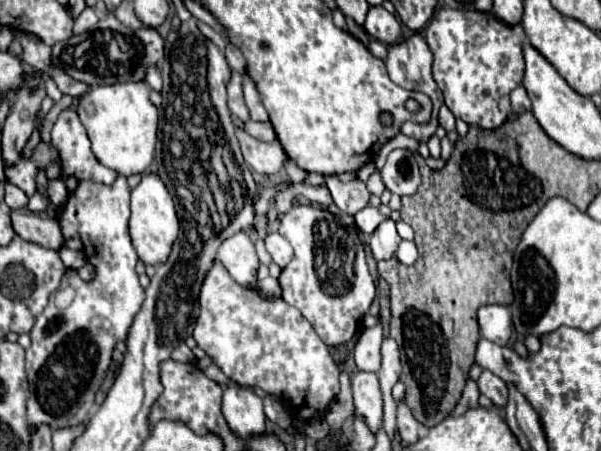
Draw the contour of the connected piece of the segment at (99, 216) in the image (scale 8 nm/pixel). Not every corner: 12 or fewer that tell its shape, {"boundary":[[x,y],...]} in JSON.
{"boundary":[[78,182],[60,212],[96,278],[66,272],[26,348],[32,428],[86,422],[144,288],[130,188]]}

